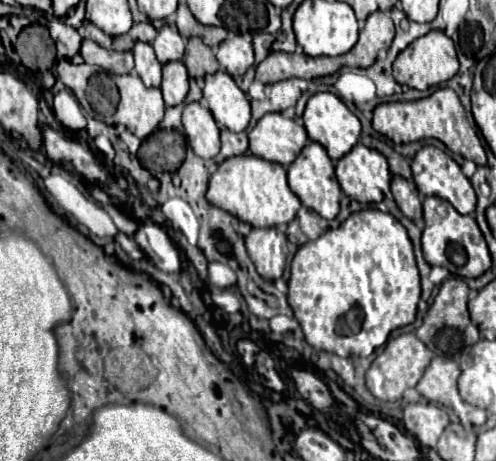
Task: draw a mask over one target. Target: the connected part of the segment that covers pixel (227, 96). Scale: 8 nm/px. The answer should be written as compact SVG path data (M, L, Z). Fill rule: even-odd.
M224 69L204 77L204 101L216 123L234 133L240 133L250 123L250 101L238 89L234 79Z

